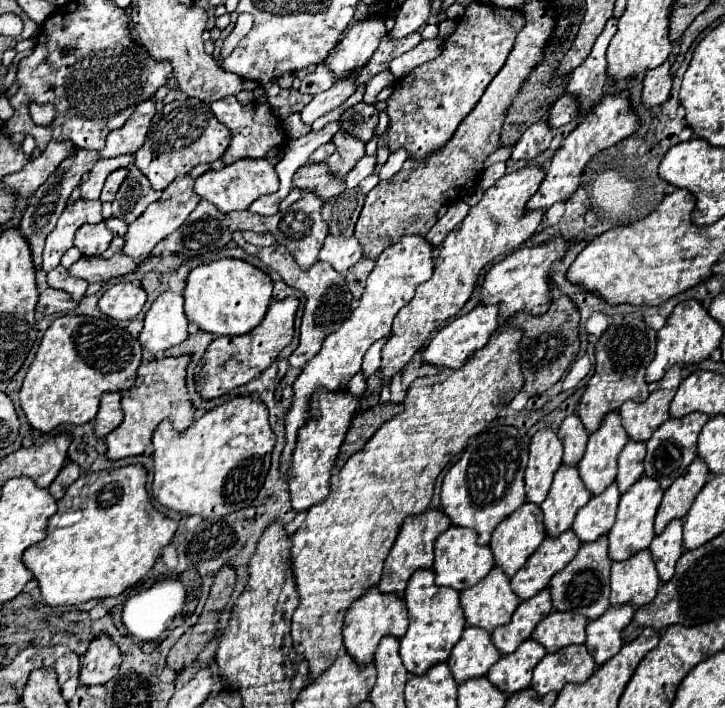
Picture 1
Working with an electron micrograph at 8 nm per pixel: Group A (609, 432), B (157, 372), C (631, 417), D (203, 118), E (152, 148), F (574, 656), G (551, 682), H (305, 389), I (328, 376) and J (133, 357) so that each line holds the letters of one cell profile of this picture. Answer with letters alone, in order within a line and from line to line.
A
B
C
D E
F G
H I
J

